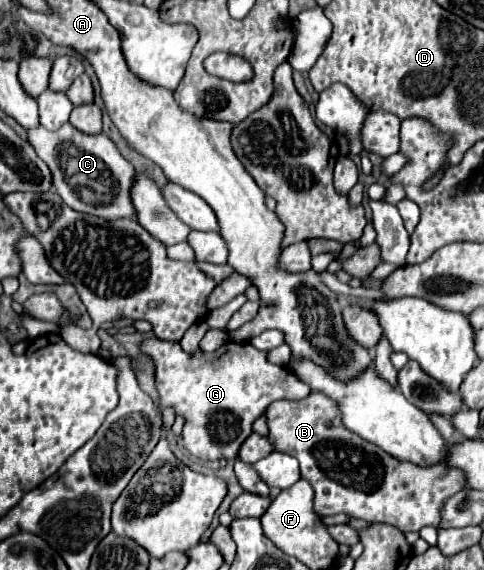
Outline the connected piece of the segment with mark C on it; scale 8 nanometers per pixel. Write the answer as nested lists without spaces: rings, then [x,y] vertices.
[[[65,122],[59,130],[47,130],[43,126],[31,128],[31,130],[27,130],[27,140],[31,142],[31,146],[39,154],[39,158],[45,160],[47,166],[51,168],[53,182],[55,182],[55,192],[63,198],[63,202],[67,202],[67,206],[71,206],[77,212],[93,214],[93,216],[107,218],[107,220],[133,218],[135,212],[133,212],[133,206],[131,206],[129,188],[131,188],[131,182],[133,182],[135,170],[121,156],[115,142],[107,134],[103,134],[103,132],[101,134],[85,134],[81,130],[75,130],[75,126],[71,126],[69,122]]]

